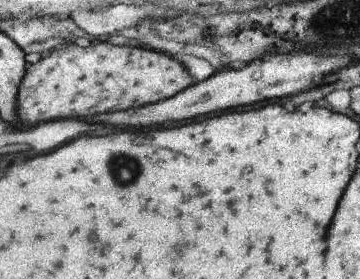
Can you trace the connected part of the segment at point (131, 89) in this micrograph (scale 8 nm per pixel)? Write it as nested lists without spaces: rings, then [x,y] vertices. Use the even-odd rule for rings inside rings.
[[[95,43],[91,47],[57,47],[41,57],[41,61],[27,65],[17,89],[17,125],[33,127],[45,119],[91,117],[99,113],[133,109],[139,105],[167,99],[189,85],[189,75],[183,67],[153,51],[113,47],[109,43]]]

